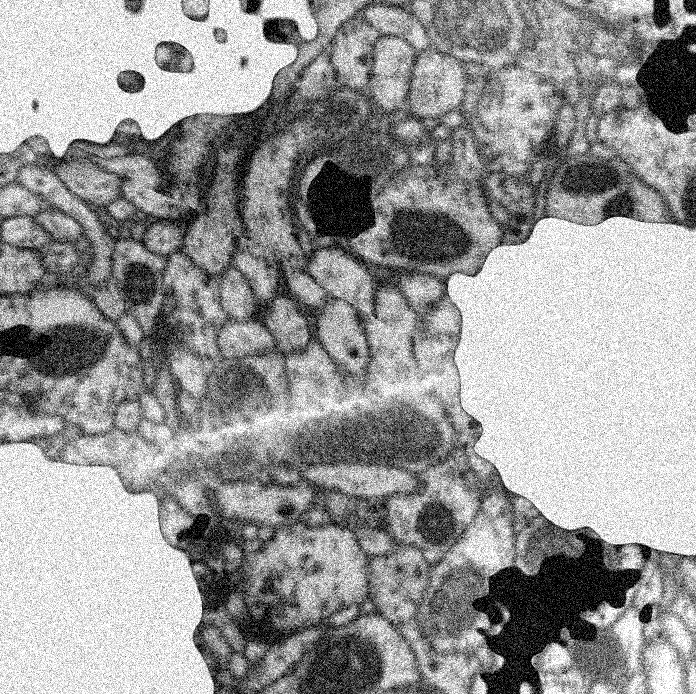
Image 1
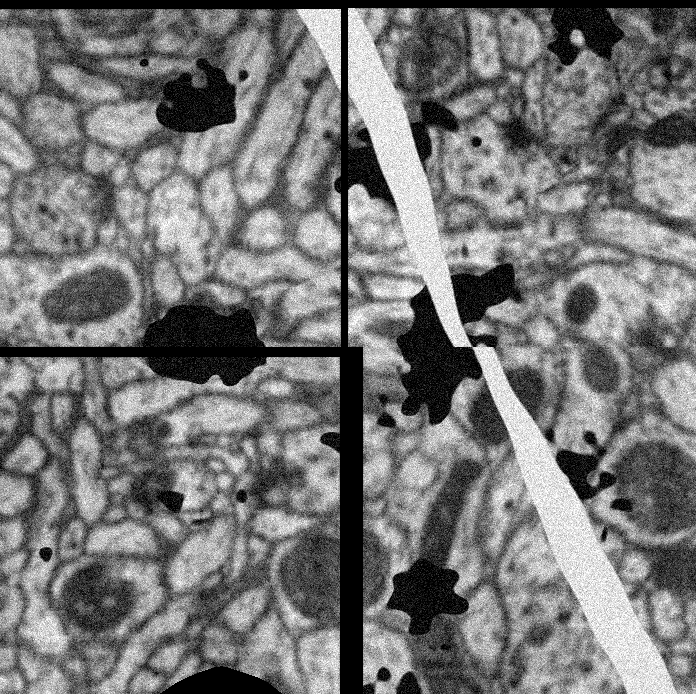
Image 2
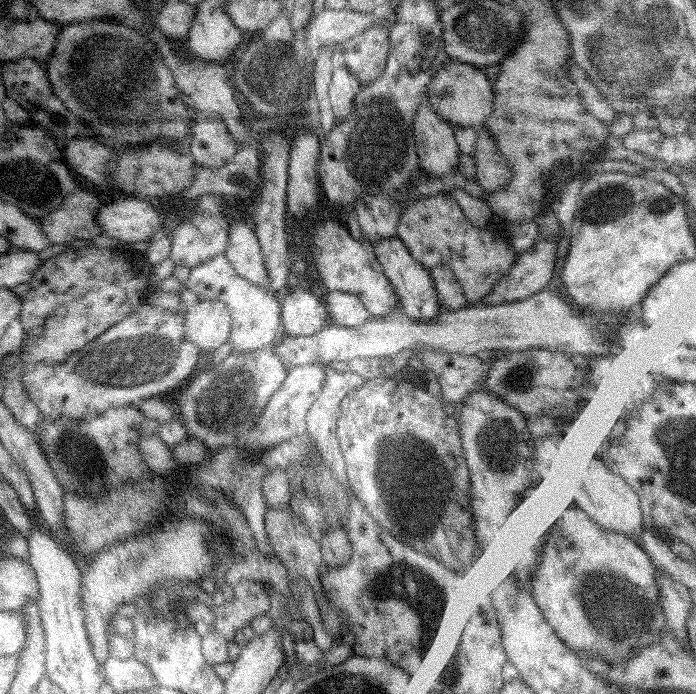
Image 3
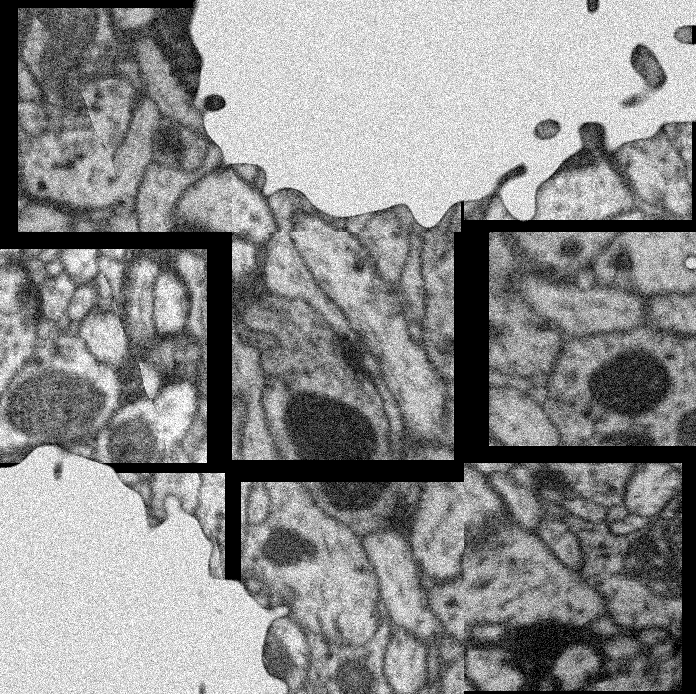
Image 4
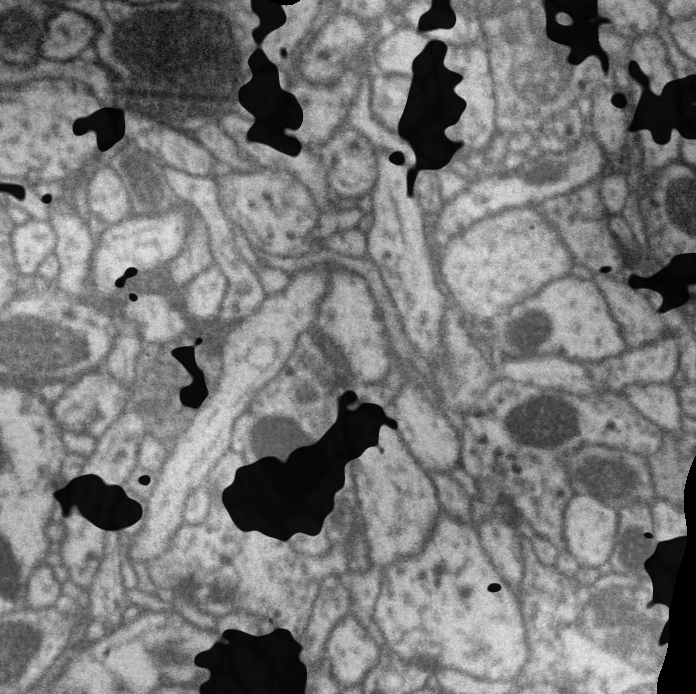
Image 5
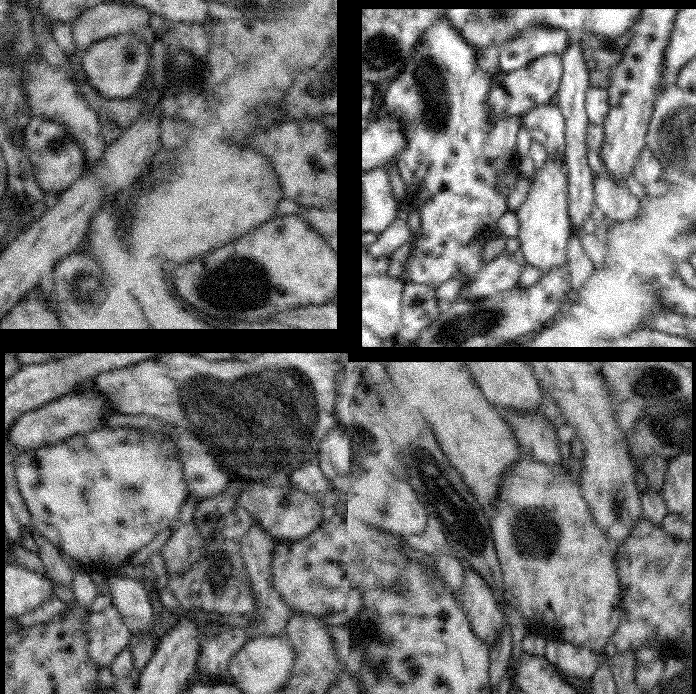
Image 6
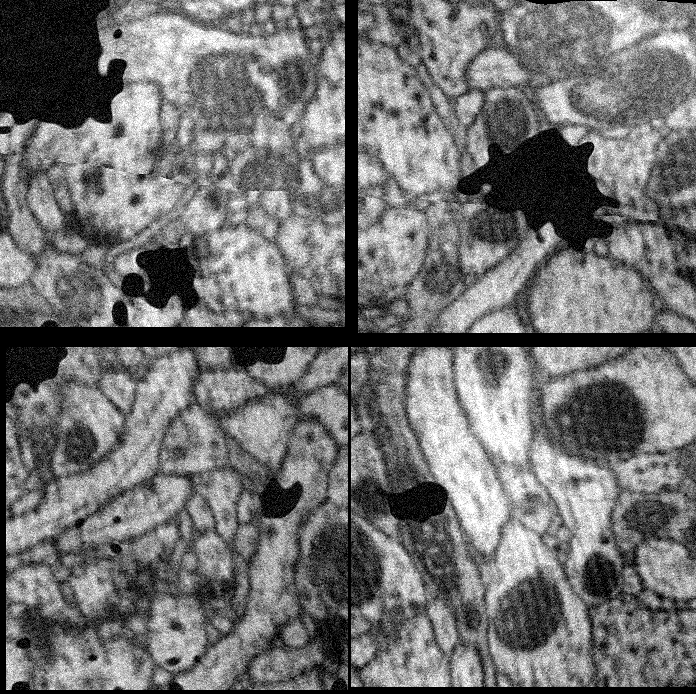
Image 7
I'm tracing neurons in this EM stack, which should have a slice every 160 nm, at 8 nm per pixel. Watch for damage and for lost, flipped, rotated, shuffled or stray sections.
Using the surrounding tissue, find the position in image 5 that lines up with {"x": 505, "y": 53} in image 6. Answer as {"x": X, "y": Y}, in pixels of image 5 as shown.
{"x": 45, "y": 389}

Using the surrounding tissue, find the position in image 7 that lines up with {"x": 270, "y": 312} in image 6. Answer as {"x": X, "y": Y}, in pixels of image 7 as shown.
{"x": 641, "y": 437}

